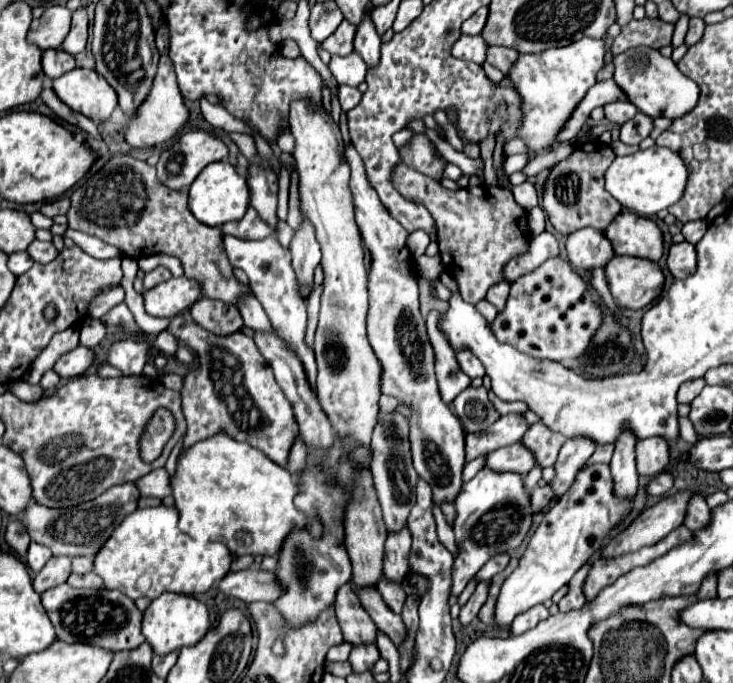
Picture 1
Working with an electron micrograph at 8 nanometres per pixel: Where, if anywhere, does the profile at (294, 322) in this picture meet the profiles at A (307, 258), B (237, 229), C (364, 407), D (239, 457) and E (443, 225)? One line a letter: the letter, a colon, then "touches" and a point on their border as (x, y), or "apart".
A: touches (295, 276)
B: touches (248, 240)
C: touches (316, 365)
D: apart
E: apart

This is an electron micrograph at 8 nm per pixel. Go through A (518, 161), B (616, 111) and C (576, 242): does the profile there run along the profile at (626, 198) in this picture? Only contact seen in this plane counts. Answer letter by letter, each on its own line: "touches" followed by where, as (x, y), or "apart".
A: apart
B: apart
C: apart

